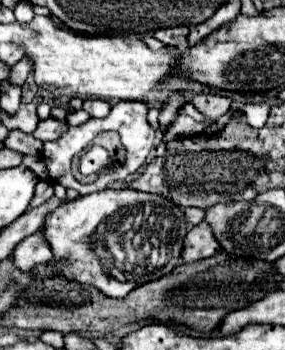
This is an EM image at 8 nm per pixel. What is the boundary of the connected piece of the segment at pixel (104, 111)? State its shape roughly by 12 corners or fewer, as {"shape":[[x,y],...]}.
{"shape":[[100,99],[83,102],[90,116],[102,118],[110,114],[110,104]]}

